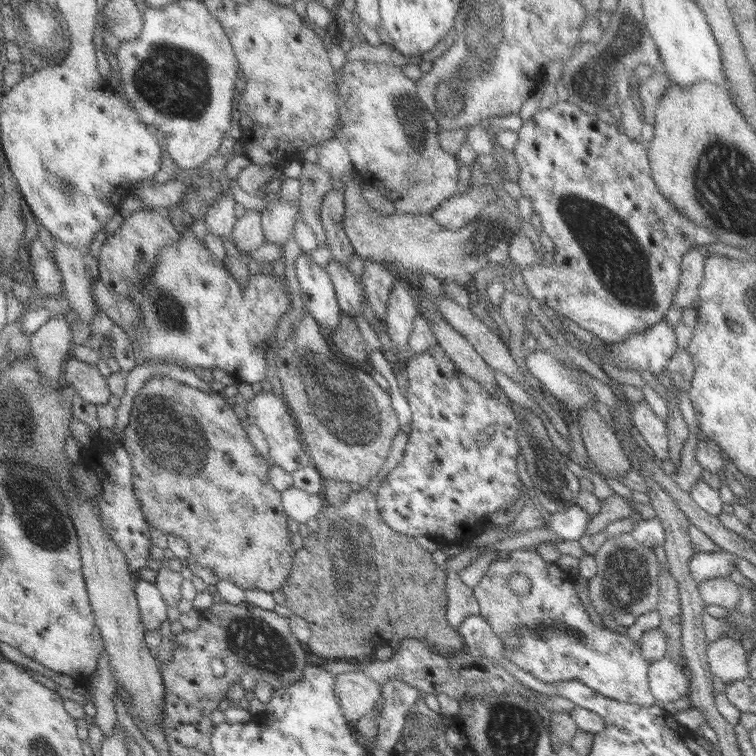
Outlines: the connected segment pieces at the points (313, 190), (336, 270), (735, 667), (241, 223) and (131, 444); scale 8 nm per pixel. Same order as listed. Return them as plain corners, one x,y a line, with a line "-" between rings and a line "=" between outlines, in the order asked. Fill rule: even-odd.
302,162
297,168
300,172
296,179
299,182
298,218
312,230
318,247
321,247
326,242
320,221
320,204
322,196
331,190
329,176
317,164
=
329,260
325,265
324,271
328,274
329,280
334,286
334,293
340,312
349,317
361,314
362,297
360,285
357,284
347,267
=
727,637
709,641
705,657
710,675
725,685
749,675
746,654
738,641
=
246,210
241,217
236,218
230,236
239,253
253,256
256,249
265,244
259,211
=
151,377
145,381
145,384
138,390
135,399
132,400
128,425
122,432
121,443
119,444
129,455
130,469
133,474
131,477
131,490
133,496
138,500
145,522
148,526
153,526
155,530
159,530
165,535
182,538
188,544
187,568
193,577
200,578
206,585
215,585
219,580
229,581
243,591
254,589
272,594
281,589
281,586
287,580
287,576
289,576
293,554
293,549
289,546
291,533
287,531
285,524
286,514
280,505
280,492
277,492
268,483
267,471
270,466
266,457
261,456
255,450
247,432
239,425
239,420
233,413
231,401
226,400
221,393
201,392
201,390
177,383
168,377

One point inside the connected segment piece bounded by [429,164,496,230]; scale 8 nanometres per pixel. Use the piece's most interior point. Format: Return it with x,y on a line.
459,210

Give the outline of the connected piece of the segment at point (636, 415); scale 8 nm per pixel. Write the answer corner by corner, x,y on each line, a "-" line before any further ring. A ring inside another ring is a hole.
645,401
631,405
630,422
637,428
654,458
658,461
668,460
666,424
651,411

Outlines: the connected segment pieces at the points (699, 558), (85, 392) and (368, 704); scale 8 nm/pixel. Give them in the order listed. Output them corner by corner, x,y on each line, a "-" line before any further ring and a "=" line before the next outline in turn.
695,550
688,562
689,576
697,584
718,577
729,577
734,569
732,555
725,551
705,553
=
70,357
63,363
62,371
65,386
72,388
83,402
94,405
107,403
110,394
106,378
95,365
88,365
=
358,671
345,672
345,674
335,675
334,695
338,700
339,708
346,723
354,725
359,718
371,715
373,704
381,697
380,684
377,684
373,679
367,678

